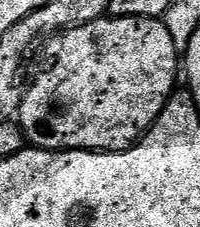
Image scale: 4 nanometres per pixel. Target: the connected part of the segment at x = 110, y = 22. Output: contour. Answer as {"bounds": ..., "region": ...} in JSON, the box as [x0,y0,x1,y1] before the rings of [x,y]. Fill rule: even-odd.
{"bounds":[19,16,179,152],"region":[[[115,16],[92,20],[89,24],[78,24],[62,31],[56,37],[57,49],[53,52],[53,65],[46,72],[37,76],[33,85],[25,88],[25,96],[21,100],[19,123],[25,134],[26,141],[35,148],[47,148],[50,150],[96,150],[99,152],[124,152],[132,148],[157,120],[157,116],[175,91],[177,76],[179,80],[179,49],[167,30],[164,19],[151,16]]]}

